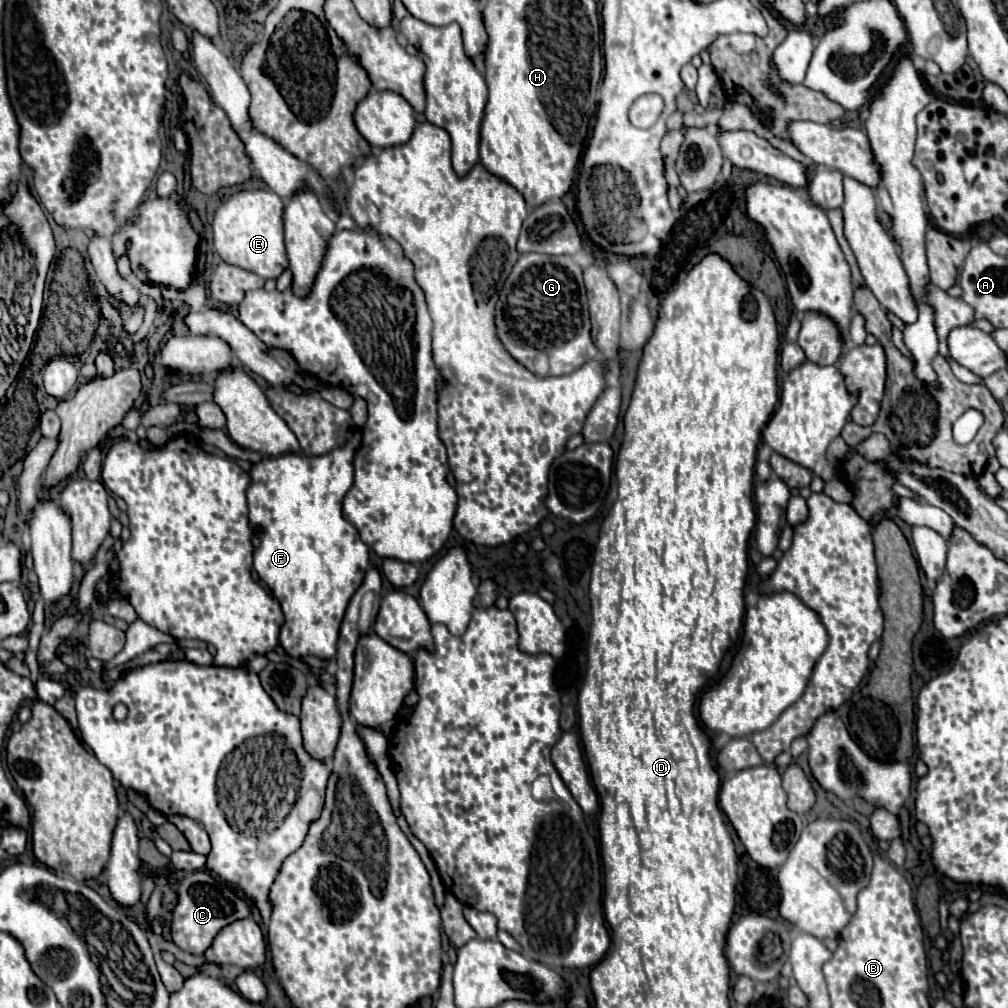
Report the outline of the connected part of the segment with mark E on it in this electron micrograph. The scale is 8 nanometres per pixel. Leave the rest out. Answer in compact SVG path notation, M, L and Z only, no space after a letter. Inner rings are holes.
M240 191L232 195L226 203L216 209L212 229L214 229L214 249L218 255L240 269L252 271L262 279L278 279L284 269L288 269L288 257L284 247L284 201L274 191Z

